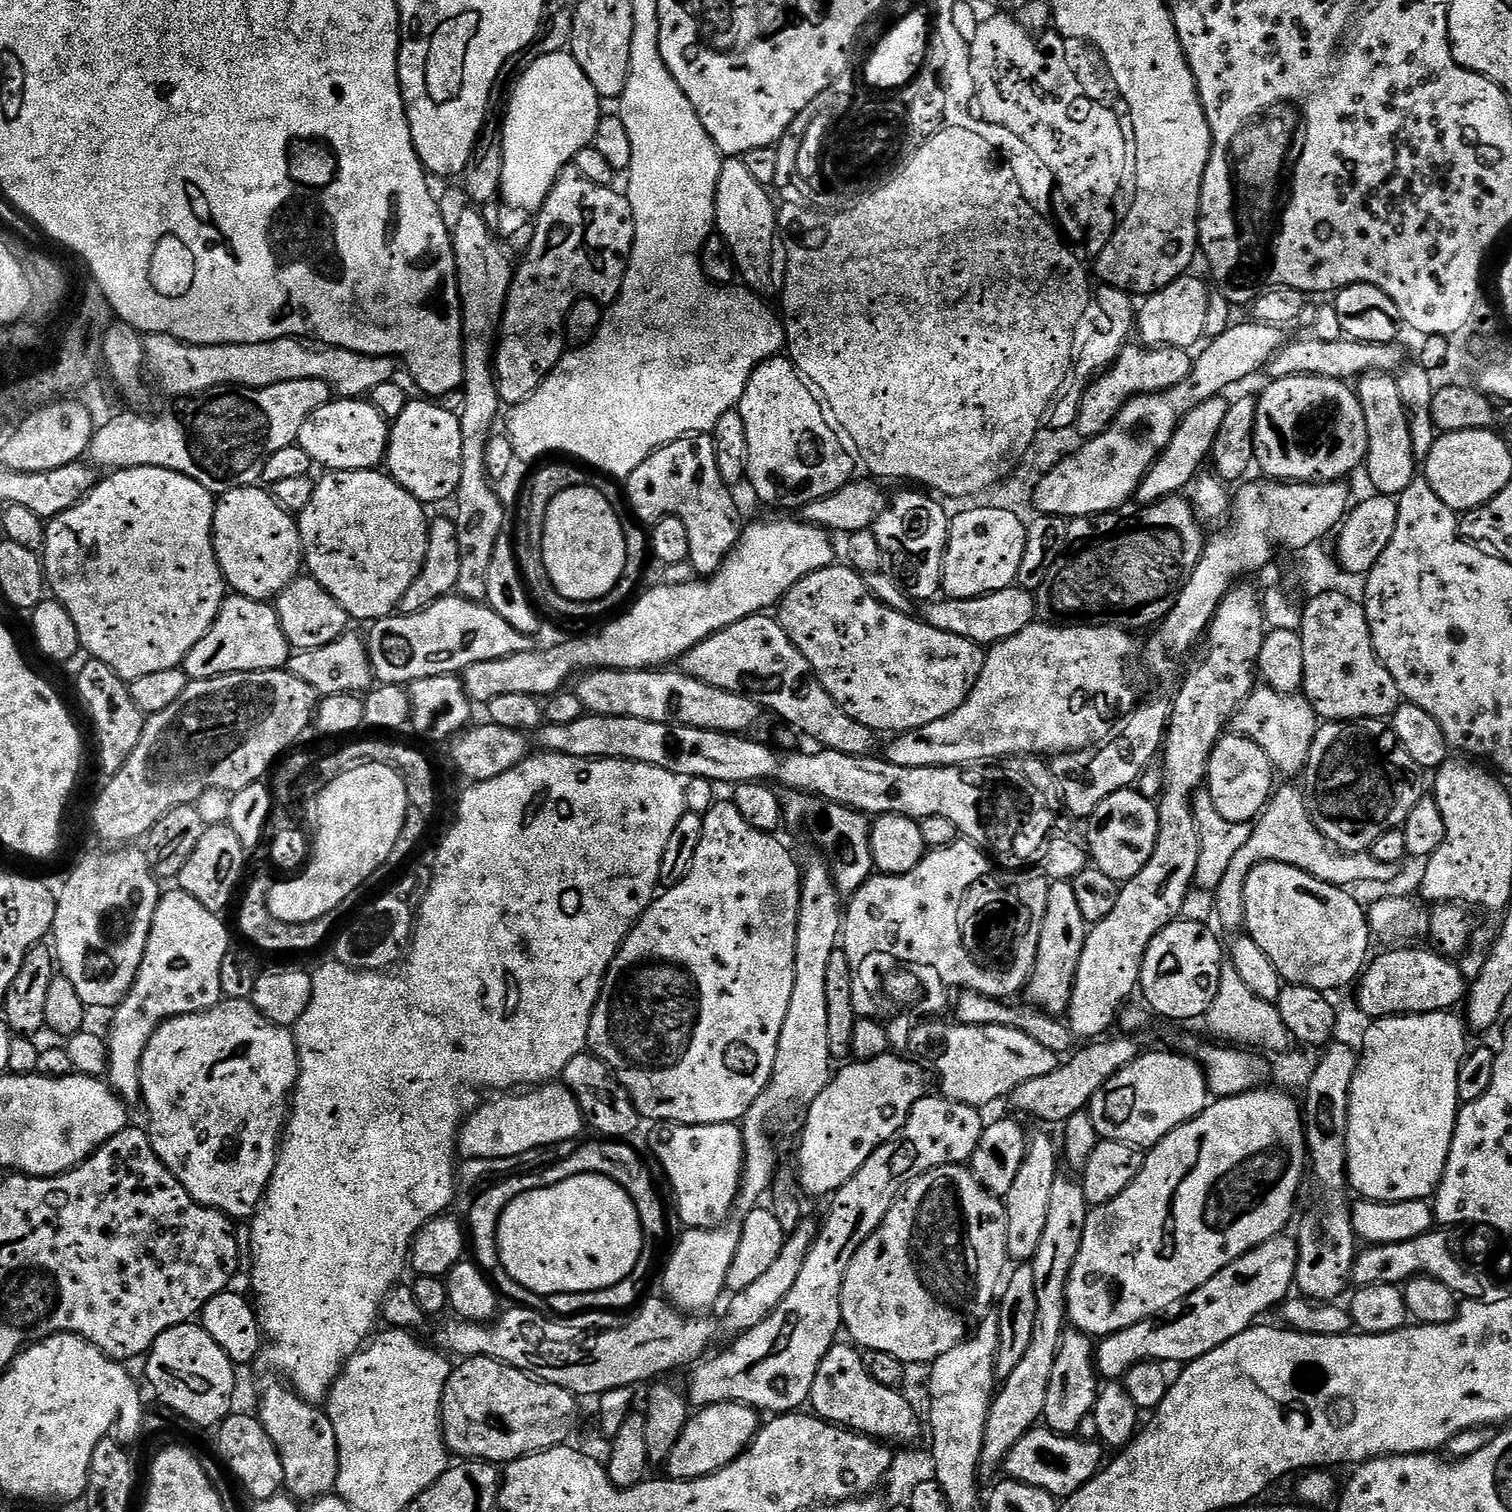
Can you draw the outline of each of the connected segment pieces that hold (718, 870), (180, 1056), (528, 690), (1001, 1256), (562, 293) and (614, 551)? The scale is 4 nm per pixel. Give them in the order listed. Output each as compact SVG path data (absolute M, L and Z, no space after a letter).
M724 798L713 804L710 811L704 815L704 821L702 822L702 842L698 842L698 851L694 854L694 862L690 866L686 878L682 878L682 882L678 882L678 886L661 891L657 895L656 899L652 901L652 905L642 913L636 925L630 930L628 937L622 942L622 946L618 950L614 962L610 962L608 973L604 975L604 985L600 987L600 997L594 1006L592 1017L590 1018L588 1043L594 1055L615 1074L620 1085L630 1094L634 1106L645 1121L656 1120L652 1122L675 1122L677 1124L734 1124L743 1121L744 1115L750 1110L750 1106L754 1106L758 1094L762 1094L764 1087L772 1081L774 1058L778 1054L778 1038L782 1034L782 1022L786 1022L786 1010L790 1010L790 994L794 994L796 935L798 934L798 918L800 917L800 885L802 883L801 865L796 865L796 860L788 853L787 846L782 841L776 839L780 838L777 838L773 833L754 830L754 826L750 826L750 822L746 822L746 818L742 818L742 814L738 814L738 806L732 803L731 799Z
M221 999L220 1003L205 1012L182 1014L169 1020L164 1020L158 1030L149 1038L146 1050L140 1063L140 1095L142 1104L148 1107L148 1137L154 1146L154 1154L182 1182L182 1186L202 1206L217 1208L233 1221L247 1221L255 1216L260 1206L260 1199L268 1188L270 1178L276 1169L276 1157L286 1127L286 1113L290 1108L290 1097L296 1090L296 1080L300 1076L300 1056L296 1053L296 1037L285 1025L275 1024L265 1018L257 1010L251 1000Z
M803 519L796 520L760 520L743 529L736 549L724 560L724 564L706 582L700 578L691 578L685 584L660 584L649 590L645 596L637 595L634 603L625 611L625 616L617 615L617 620L609 619L604 629L597 636L588 636L585 640L568 640L565 644L556 644L553 648L544 648L530 652L510 654L506 658L494 658L490 662L474 662L474 666L464 669L462 679L466 694L477 705L487 706L498 694L530 694L537 698L556 695L577 674L585 670L598 668L651 668L659 669L671 662L679 661L681 656L715 632L750 618L775 609L784 596L806 574L828 568L837 563L836 548L832 545L833 537L816 524L805 524Z
M944 1164L941 1168L935 1168L922 1174L914 1183L908 1185L900 1193L900 1197L892 1203L886 1218L880 1223L875 1234L858 1250L858 1254L854 1254L844 1275L842 1294L840 1295L840 1319L843 1327L846 1332L852 1335L851 1343L861 1349L869 1352L894 1354L894 1358L898 1358L906 1366L912 1366L912 1364L931 1365L946 1351L953 1349L954 1346L958 1346L959 1343L971 1336L981 1320L993 1311L994 1301L1001 1291L1002 1281L1006 1276L1004 1263L1009 1263L1009 1260L1008 1247L1006 1246L1006 1210L1003 1199L986 1191L978 1182L971 1167L962 1164Z
M569 166L562 170L546 202L540 207L534 220L534 238L528 251L523 253L521 260L524 261L518 264L512 278L504 307L504 322L500 325L498 343L494 348L496 385L501 405L521 404L552 373L566 351L564 319L568 317L574 302L587 298L607 306L622 290L636 231L627 195L623 191L616 191L615 187L594 186L594 182L582 178L574 166Z
M595 486L567 488L562 490L562 494L558 494L558 498L554 498L554 502L550 502L550 510L546 510L544 519L542 554L550 582L558 590L558 594L562 594L567 600L602 600L606 594L610 594L610 590L614 590L614 586L622 578L627 553L624 527L618 522L618 514Z

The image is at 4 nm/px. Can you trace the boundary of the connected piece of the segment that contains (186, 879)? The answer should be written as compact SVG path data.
M214 824L205 827L198 847L194 854L190 854L186 866L182 866L178 877L179 891L190 894L190 898L198 898L206 910L217 914L224 914L232 895L241 887L240 879L244 876L244 856L246 849L242 842L238 842L238 834L229 828L227 824Z

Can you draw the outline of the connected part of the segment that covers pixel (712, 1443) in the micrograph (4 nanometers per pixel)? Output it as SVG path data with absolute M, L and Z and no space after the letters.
M711 1404L708 1408L699 1409L695 1414L689 1415L678 1442L674 1442L674 1450L670 1450L666 1461L667 1475L673 1480L697 1480L714 1474L719 1468L738 1459L752 1445L752 1440L761 1427L761 1413L748 1404Z

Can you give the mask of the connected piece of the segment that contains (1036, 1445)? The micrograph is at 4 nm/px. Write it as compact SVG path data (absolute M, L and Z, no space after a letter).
M1037 1426L1024 1435L1014 1450L1008 1452L1003 1471L1018 1482L1046 1490L1057 1498L1067 1498L1084 1484L1089 1484L1096 1473L1101 1471L1106 1460L1103 1451L1105 1449L1099 1443Z

